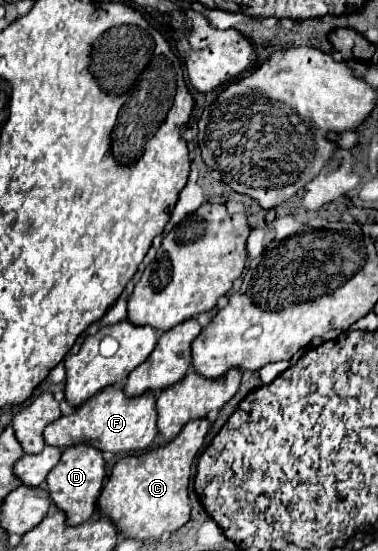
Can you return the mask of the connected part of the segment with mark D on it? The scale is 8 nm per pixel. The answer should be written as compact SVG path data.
M76 444L62 450L60 462L52 468L52 472L46 478L46 490L50 492L52 502L66 512L68 524L76 526L80 522L90 520L90 516L96 512L104 478L106 478L106 462L102 452L88 444Z

